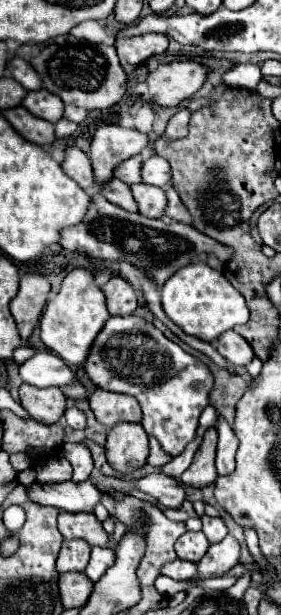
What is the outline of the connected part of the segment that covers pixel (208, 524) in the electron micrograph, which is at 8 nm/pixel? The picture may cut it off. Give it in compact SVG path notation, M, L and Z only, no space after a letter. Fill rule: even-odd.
M203 515L201 521L203 521L203 533L209 539L209 543L219 543L227 535L227 527L225 527L221 517Z

